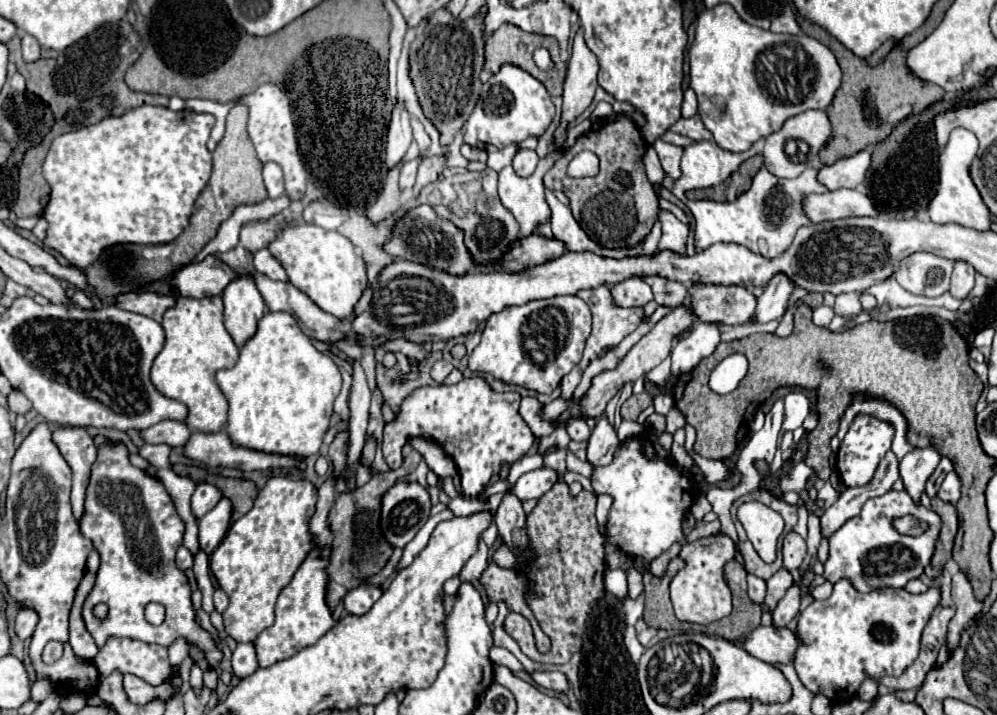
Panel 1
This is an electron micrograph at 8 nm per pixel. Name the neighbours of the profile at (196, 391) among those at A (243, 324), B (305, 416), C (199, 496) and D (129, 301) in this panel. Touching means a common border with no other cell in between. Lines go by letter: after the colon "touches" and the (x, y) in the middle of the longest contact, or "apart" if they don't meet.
A: touches (225, 325)
B: touches (221, 389)
C: apart
D: touches (167, 309)

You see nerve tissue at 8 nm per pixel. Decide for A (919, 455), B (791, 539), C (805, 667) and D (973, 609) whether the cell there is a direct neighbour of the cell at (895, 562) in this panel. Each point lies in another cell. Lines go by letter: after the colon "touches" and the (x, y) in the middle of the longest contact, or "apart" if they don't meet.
A: touches (911, 498)
B: apart
C: touches (865, 592)
D: apart

